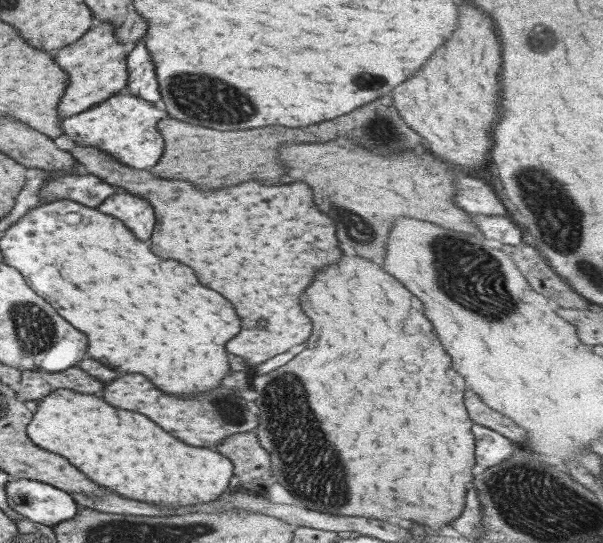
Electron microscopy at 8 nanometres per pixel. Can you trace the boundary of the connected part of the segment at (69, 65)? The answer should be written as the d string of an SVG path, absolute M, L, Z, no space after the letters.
M96 22L80 40L64 46L54 56L56 64L66 73L67 85L59 103L55 106L59 118L68 118L84 109L106 100L110 95L124 90L127 81L125 58L129 47L115 39L111 24Z

